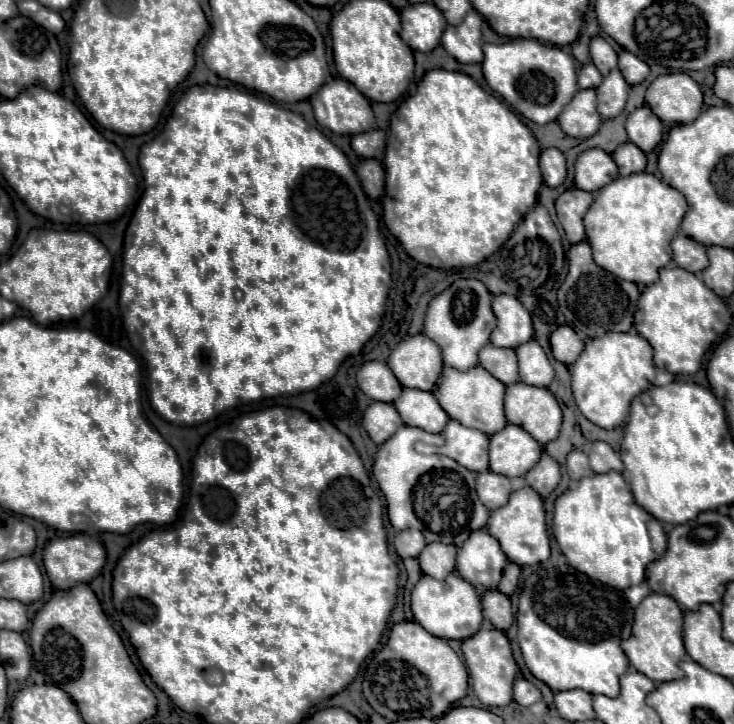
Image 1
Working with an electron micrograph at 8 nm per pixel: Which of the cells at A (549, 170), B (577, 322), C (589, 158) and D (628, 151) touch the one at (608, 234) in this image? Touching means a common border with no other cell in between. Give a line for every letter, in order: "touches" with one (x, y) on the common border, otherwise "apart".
A: apart
B: touches (607, 270)
C: touches (606, 183)
D: touches (631, 173)

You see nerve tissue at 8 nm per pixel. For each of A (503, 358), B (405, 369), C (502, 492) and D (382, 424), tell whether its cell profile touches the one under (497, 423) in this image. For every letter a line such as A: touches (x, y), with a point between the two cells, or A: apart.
A: touches (492, 375)
B: touches (438, 377)
C: apart
D: apart

